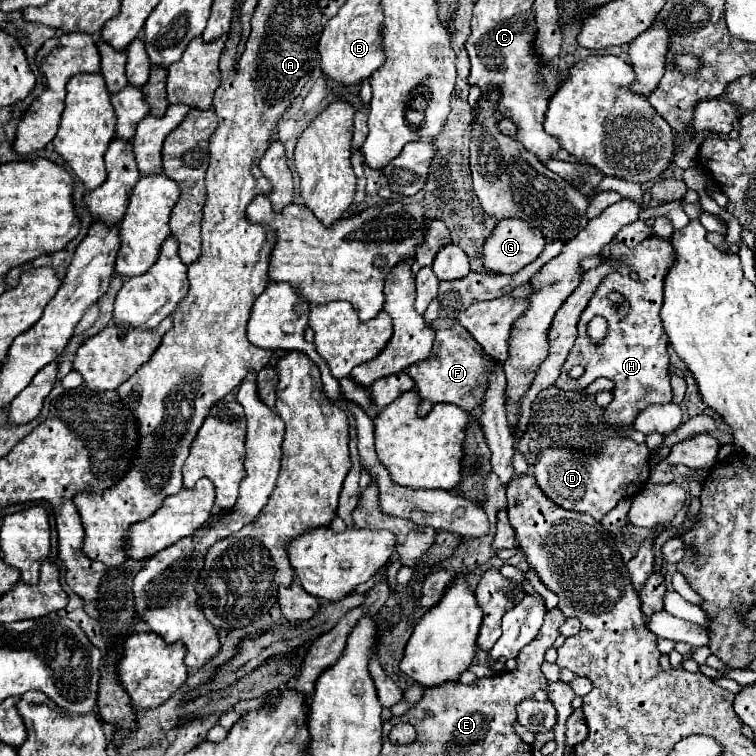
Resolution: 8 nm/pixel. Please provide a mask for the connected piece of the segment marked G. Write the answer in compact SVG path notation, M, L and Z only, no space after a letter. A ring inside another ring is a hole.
M502 220L484 242L484 268L494 274L514 274L538 258L544 246L546 238L528 222Z

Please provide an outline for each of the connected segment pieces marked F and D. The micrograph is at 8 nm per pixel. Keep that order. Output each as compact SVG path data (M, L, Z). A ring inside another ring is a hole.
M436 320L430 326L436 330L436 340L430 358L406 368L406 372L416 380L416 392L422 398L418 414L426 416L432 406L440 402L456 404L464 410L474 410L484 402L494 360L482 350L482 346L478 346L478 342L458 320Z
M604 438L598 454L582 454L582 450L566 450L566 446L552 446L538 454L534 462L534 478L538 488L560 508L590 514L600 520L622 498L632 498L644 490L650 476L650 448L636 444L632 438ZM546 456L552 456L548 460Z

